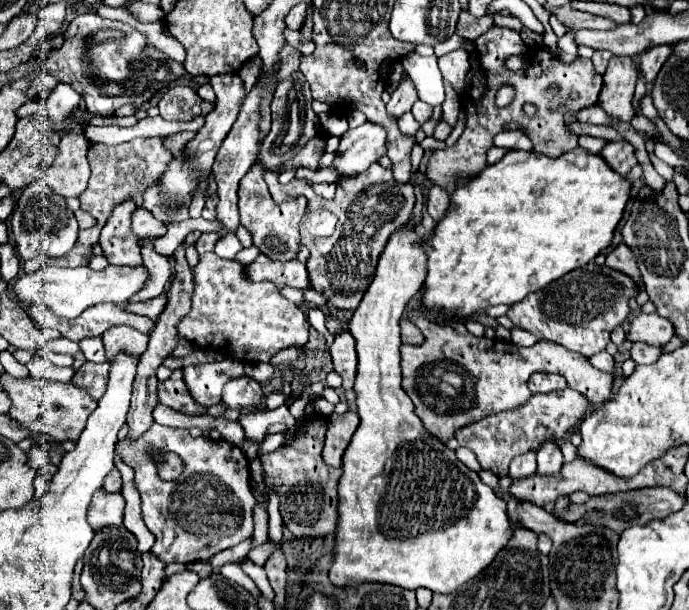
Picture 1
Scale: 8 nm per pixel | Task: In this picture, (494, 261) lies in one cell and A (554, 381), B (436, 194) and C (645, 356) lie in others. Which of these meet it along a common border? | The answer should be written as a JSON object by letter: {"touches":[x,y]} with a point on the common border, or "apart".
{"A":"apart","B":{"touches":[447,210]},"C":"apart"}

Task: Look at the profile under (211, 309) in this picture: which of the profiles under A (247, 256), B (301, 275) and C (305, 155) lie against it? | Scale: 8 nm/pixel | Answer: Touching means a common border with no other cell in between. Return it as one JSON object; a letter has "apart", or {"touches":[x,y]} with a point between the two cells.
{"A":{"touches":[239,263]},"B":{"touches":[258,281]},"C":"apart"}

